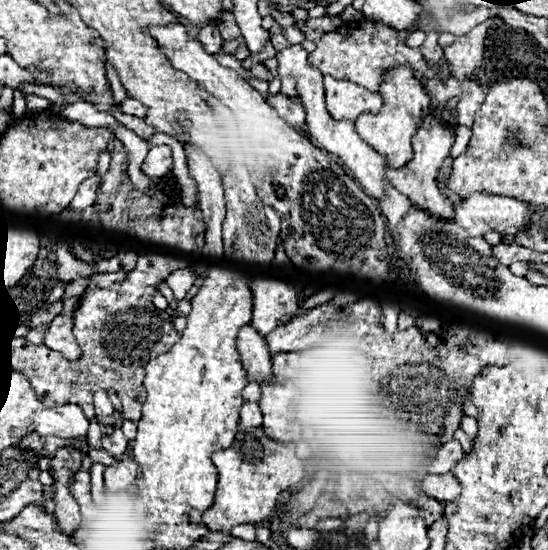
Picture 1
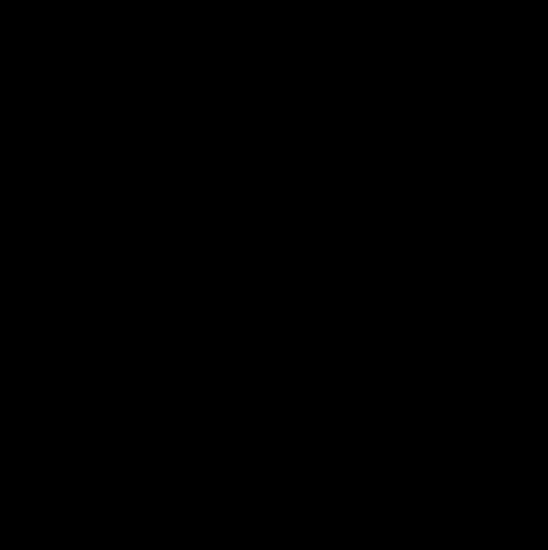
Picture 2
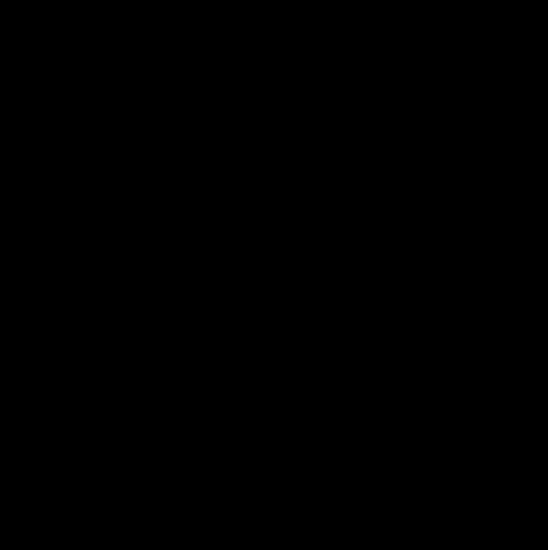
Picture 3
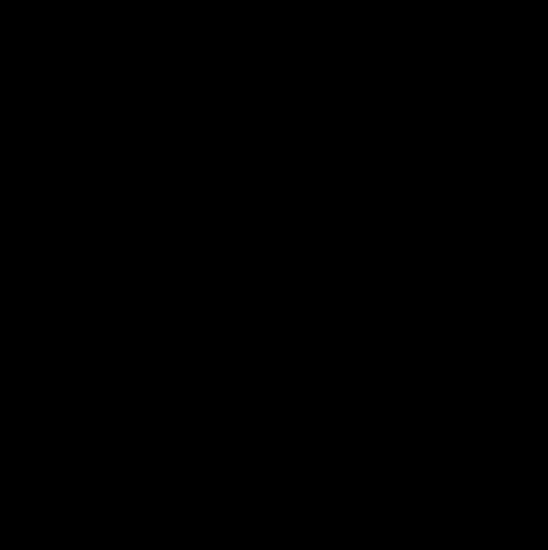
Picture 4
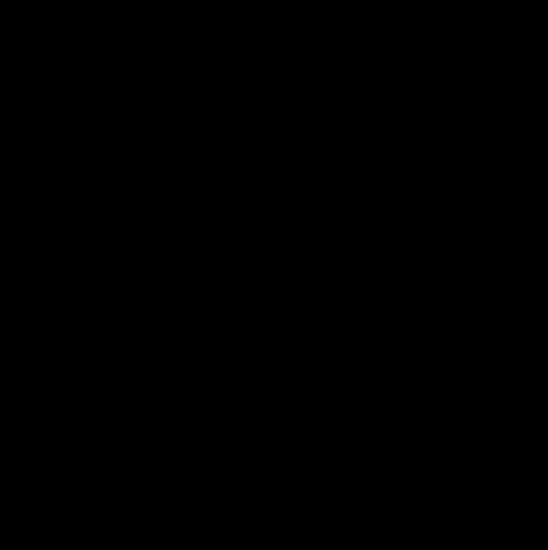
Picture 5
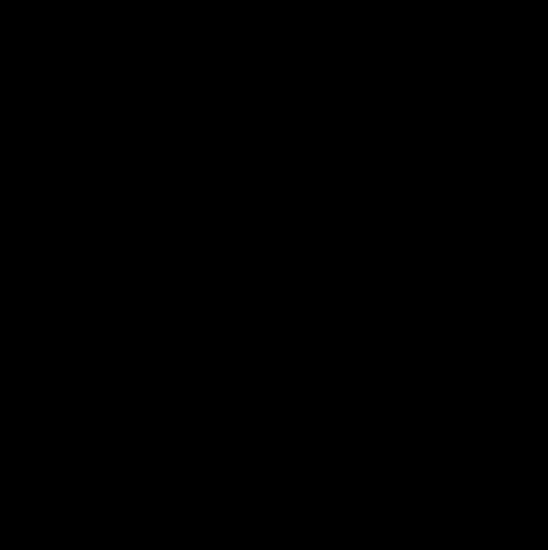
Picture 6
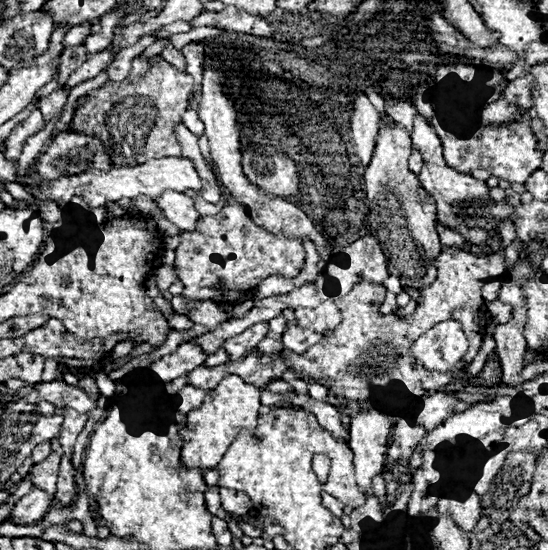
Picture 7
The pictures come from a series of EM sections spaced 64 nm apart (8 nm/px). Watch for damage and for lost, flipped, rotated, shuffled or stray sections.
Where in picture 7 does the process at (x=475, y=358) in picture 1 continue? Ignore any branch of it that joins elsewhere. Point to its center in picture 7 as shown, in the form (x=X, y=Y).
(x=367, y=360)

